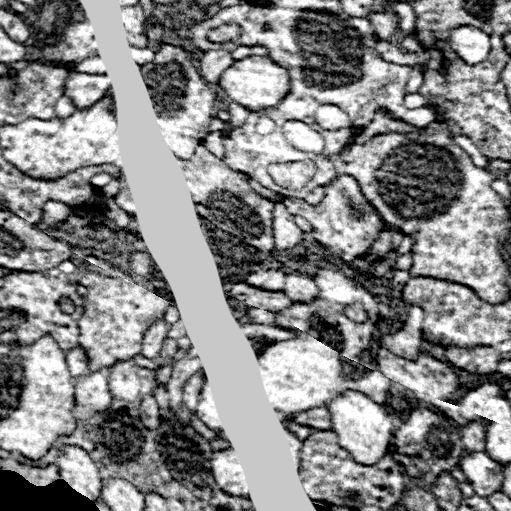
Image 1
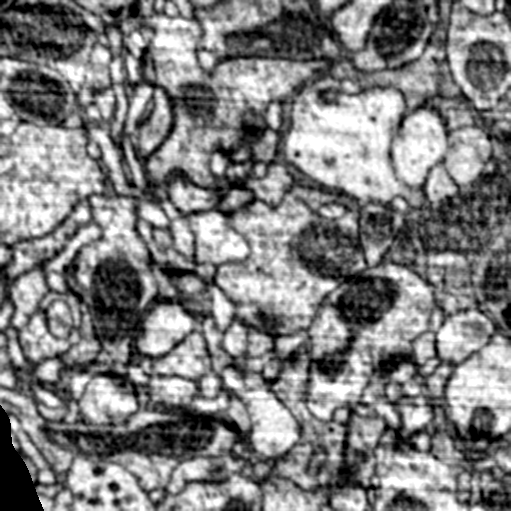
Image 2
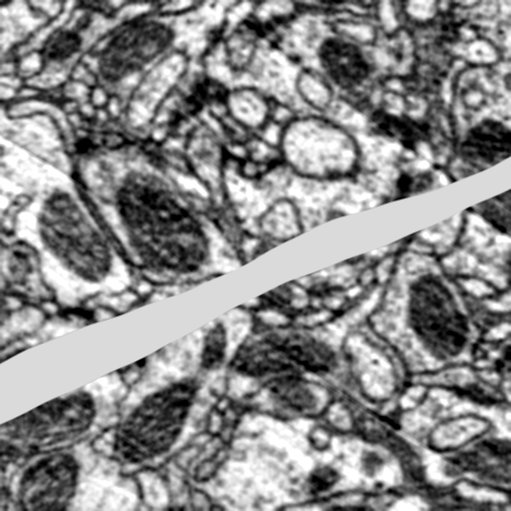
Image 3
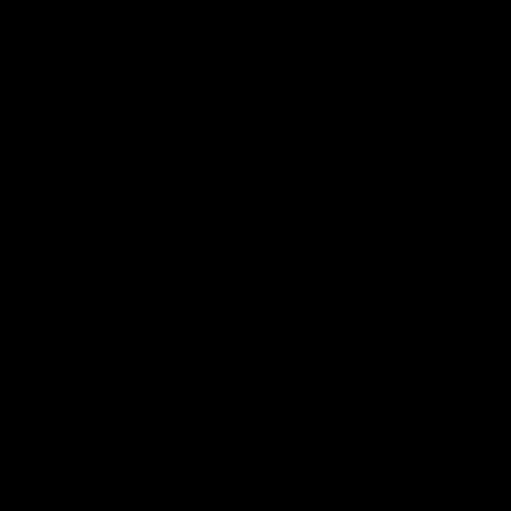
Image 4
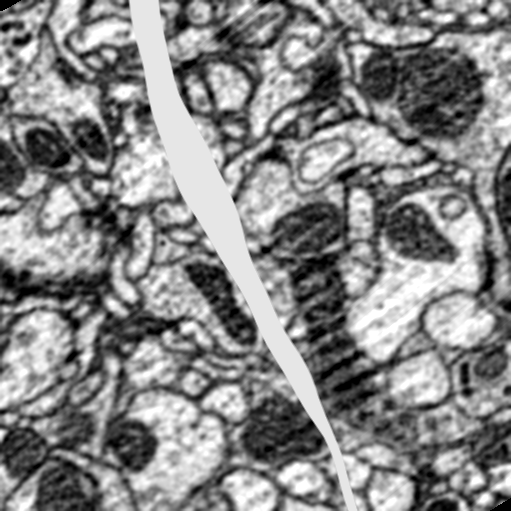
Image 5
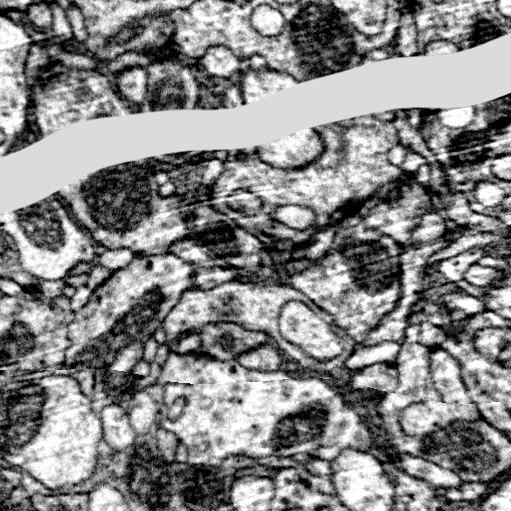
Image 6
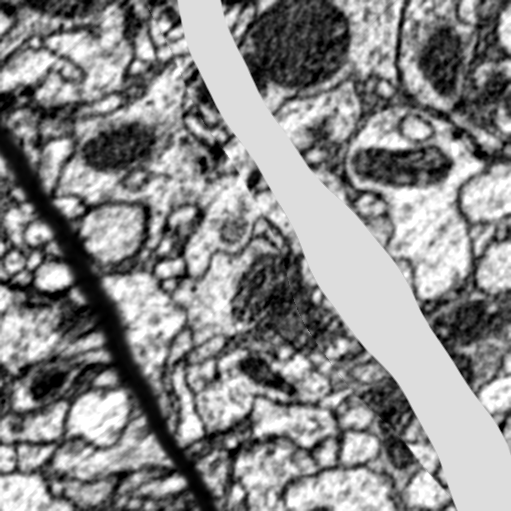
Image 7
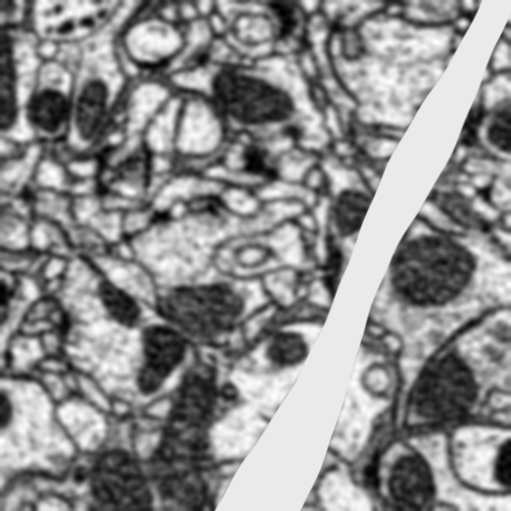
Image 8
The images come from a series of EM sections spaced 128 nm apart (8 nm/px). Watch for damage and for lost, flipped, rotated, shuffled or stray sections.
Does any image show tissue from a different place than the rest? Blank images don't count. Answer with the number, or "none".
none

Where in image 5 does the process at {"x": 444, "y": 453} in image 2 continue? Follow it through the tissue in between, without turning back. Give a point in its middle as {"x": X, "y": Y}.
{"x": 80, "y": 393}

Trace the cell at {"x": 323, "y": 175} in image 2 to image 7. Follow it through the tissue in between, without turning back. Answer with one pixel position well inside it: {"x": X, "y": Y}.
{"x": 422, "y": 176}

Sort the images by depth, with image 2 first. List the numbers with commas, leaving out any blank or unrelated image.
2, 8, 5, 7, 1, 6, 3

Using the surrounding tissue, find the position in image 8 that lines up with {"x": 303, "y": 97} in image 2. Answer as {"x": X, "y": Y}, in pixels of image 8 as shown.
{"x": 386, "y": 367}

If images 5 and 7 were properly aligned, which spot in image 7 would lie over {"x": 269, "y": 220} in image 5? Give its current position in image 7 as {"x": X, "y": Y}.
{"x": 233, "y": 308}

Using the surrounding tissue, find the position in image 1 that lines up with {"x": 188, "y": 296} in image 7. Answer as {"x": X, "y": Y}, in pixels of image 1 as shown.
{"x": 203, "y": 151}

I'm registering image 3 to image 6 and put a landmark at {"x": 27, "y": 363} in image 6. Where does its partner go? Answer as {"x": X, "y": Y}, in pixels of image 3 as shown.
{"x": 91, "y": 427}

